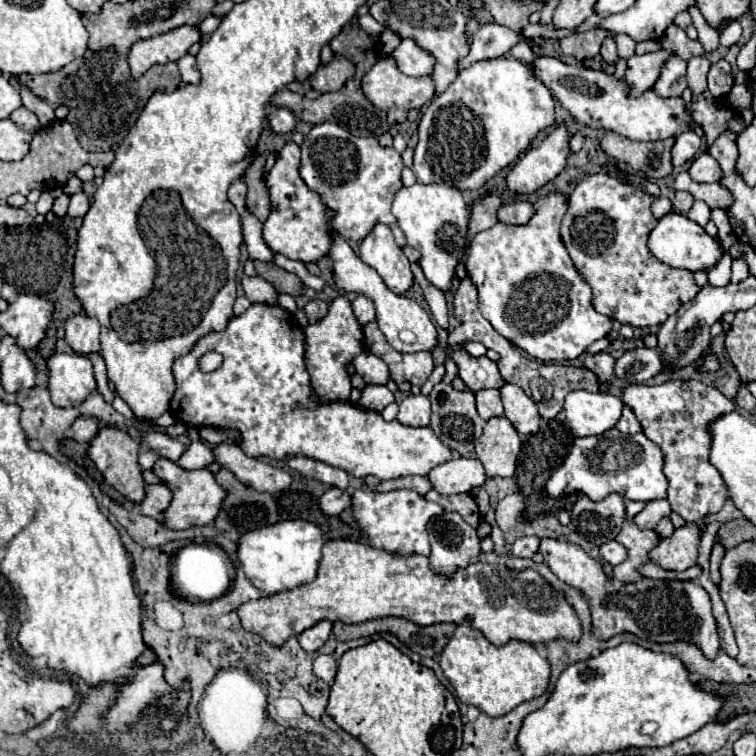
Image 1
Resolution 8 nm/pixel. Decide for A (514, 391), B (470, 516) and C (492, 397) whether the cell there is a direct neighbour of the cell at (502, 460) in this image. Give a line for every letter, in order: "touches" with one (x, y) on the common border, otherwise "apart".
A: touches (513, 426)
B: apart
C: touches (494, 417)

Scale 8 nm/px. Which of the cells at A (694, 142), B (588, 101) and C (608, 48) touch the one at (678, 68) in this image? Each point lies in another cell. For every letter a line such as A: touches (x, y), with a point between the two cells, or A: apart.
A: apart
B: touches (664, 96)
C: apart

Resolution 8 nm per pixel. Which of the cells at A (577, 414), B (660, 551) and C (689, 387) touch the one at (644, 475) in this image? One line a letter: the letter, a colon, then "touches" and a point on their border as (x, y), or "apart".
A: touches (595, 435)
B: apart
C: touches (663, 462)

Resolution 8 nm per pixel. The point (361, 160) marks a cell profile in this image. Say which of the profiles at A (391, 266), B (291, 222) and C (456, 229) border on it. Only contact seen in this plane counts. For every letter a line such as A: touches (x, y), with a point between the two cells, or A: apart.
A: touches (391, 231)
B: touches (316, 192)
C: touches (396, 217)

